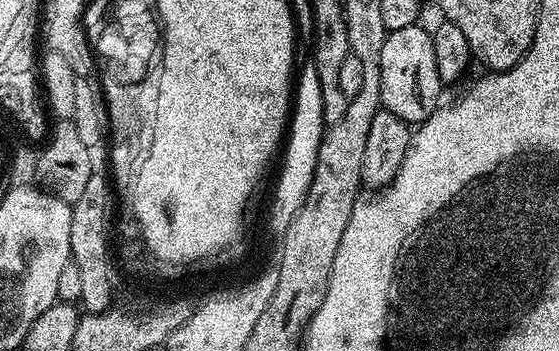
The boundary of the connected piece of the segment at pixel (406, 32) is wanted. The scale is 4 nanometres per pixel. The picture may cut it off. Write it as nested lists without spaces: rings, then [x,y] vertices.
[[[422,25],[389,32],[380,53],[380,93],[382,107],[396,113],[405,123],[420,125],[439,110],[438,94],[444,85],[436,73],[436,52],[432,49],[432,34]]]

